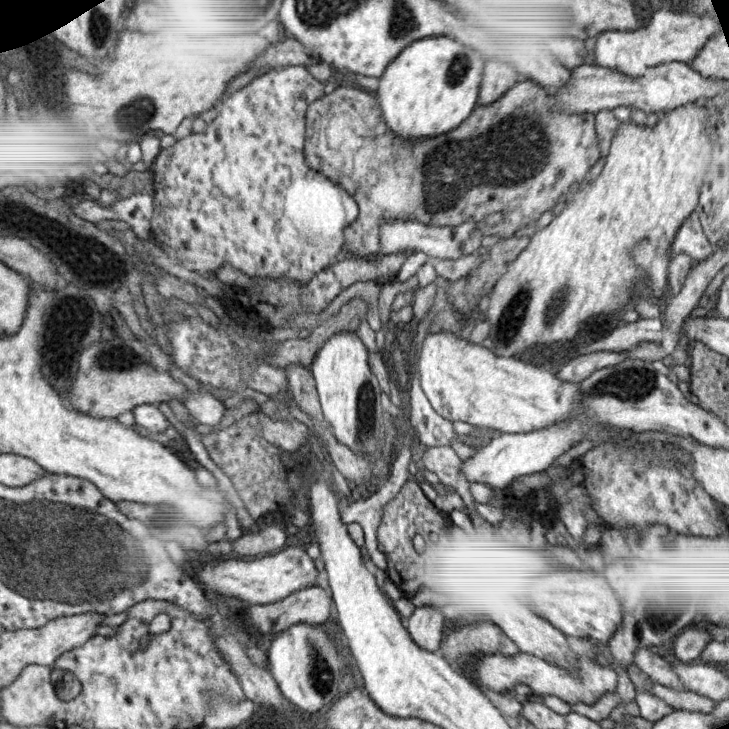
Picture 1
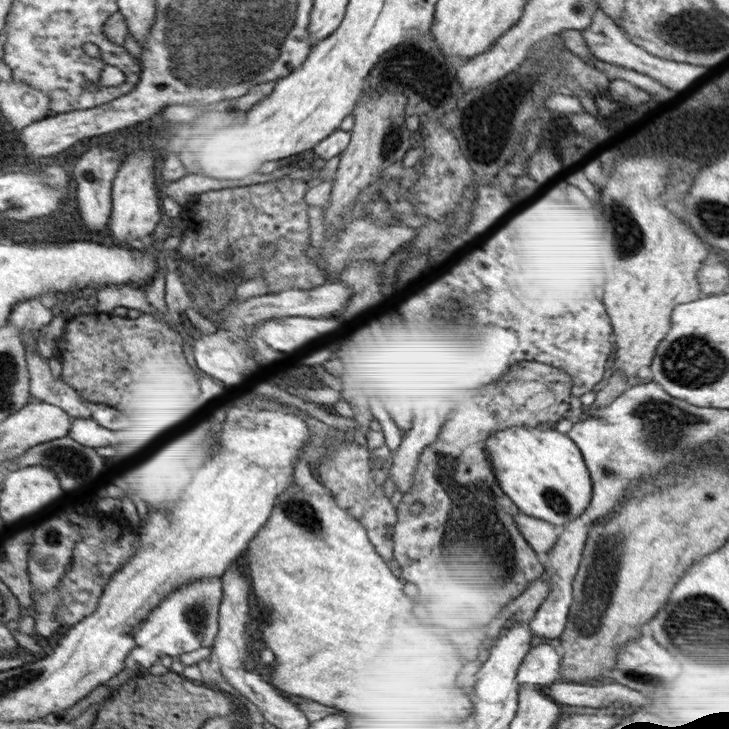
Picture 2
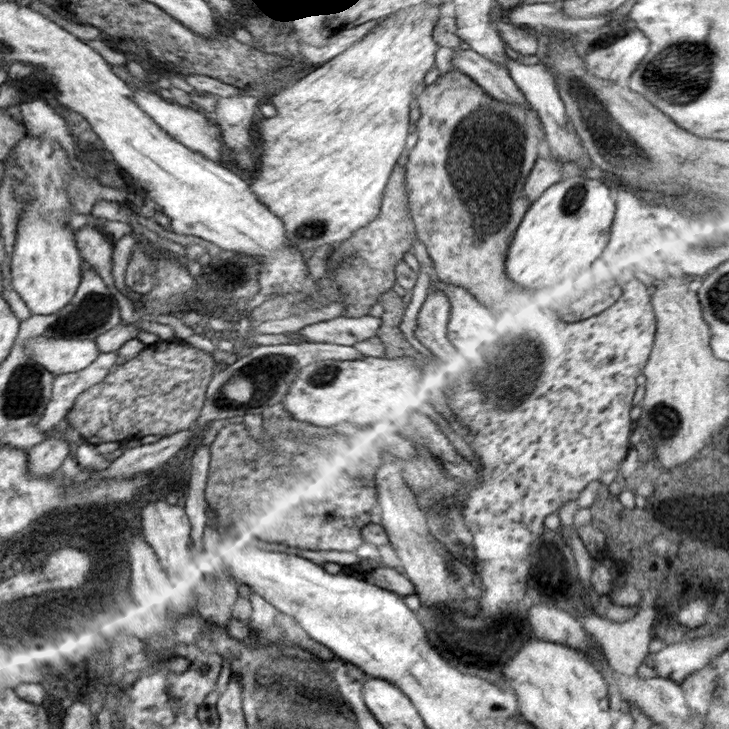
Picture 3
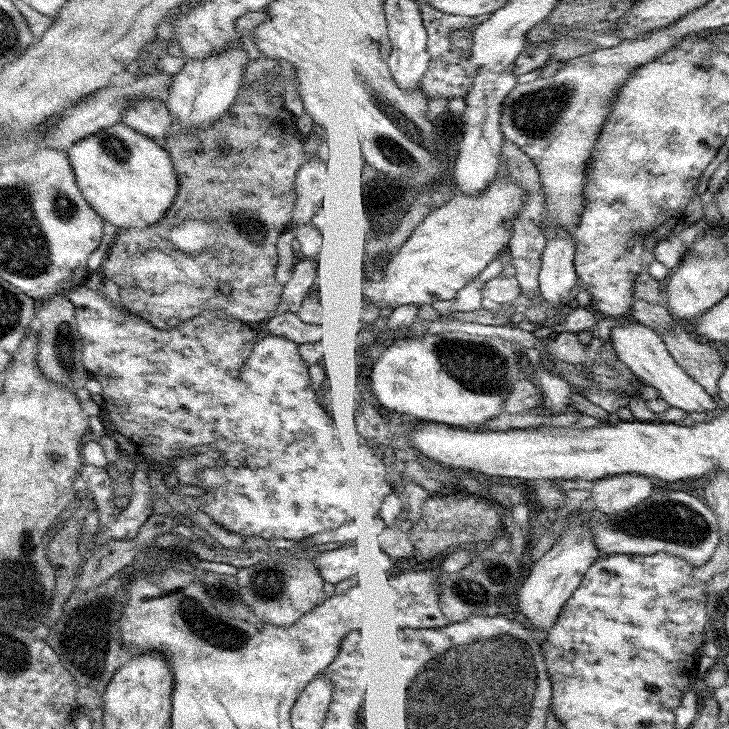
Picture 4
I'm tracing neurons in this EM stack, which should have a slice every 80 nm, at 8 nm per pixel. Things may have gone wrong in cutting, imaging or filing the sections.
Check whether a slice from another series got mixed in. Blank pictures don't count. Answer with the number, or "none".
none

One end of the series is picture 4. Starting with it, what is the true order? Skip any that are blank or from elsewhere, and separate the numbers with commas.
4, 1, 2, 3

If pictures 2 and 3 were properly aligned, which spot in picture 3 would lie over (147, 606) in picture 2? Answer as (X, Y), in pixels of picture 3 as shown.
(148, 133)

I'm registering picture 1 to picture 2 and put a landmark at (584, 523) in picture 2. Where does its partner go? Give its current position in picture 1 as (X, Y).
(466, 39)

